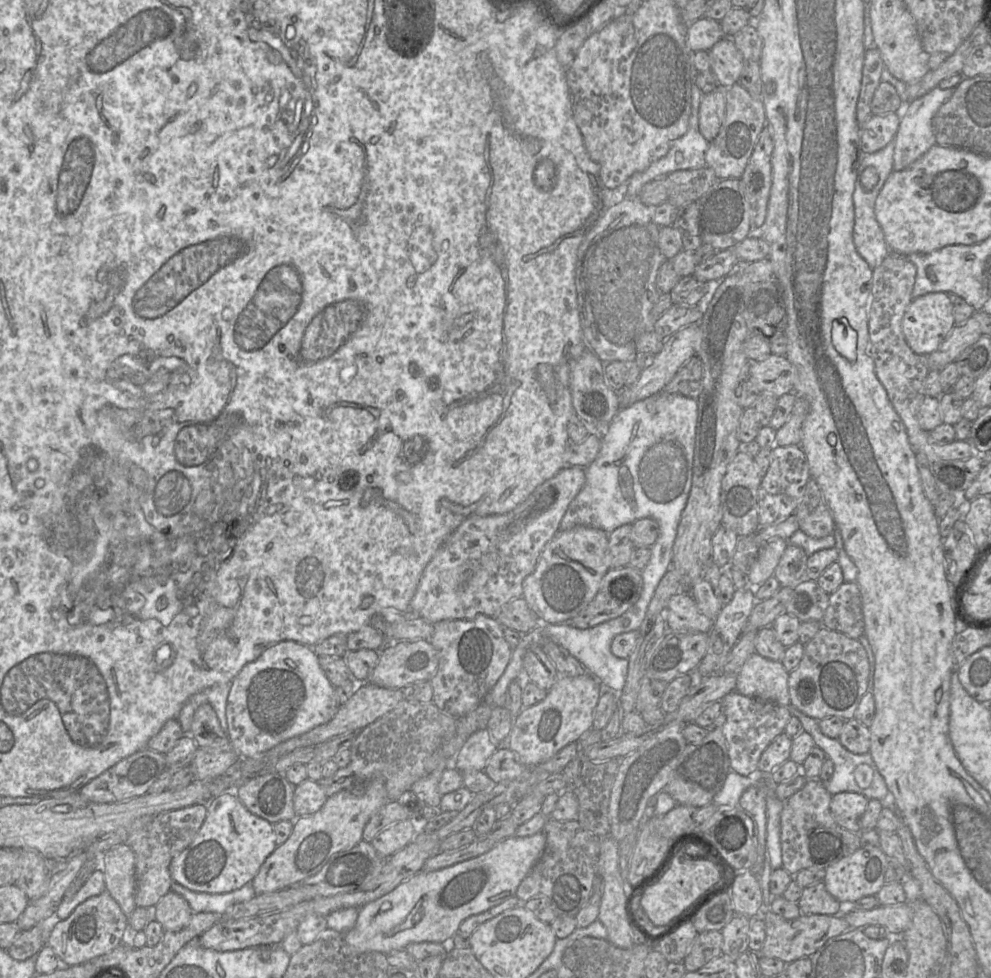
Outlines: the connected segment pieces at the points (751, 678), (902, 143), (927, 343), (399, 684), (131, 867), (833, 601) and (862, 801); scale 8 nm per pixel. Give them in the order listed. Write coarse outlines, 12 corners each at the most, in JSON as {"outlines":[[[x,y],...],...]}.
{"outlines":[[[753,653],[735,691],[787,707],[781,662]],[[937,86],[905,103],[894,171],[937,144],[932,119],[954,88]],[[945,292],[914,298],[902,319],[920,355],[937,350],[955,325]],[[427,640],[384,645],[365,683],[402,689],[436,675]],[[135,853],[98,858],[106,890],[128,919],[136,908]],[[844,582],[821,623],[852,639],[865,634],[861,591]],[[857,792],[832,795],[836,823],[859,833],[869,799]]]}

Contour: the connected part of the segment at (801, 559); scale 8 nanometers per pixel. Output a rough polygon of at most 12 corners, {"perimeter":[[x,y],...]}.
{"perimeter":[[788,544],[774,572],[781,587],[806,579],[808,557]]}

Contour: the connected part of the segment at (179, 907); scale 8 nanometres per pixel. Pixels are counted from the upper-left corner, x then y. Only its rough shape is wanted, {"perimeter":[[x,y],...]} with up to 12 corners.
{"perimeter":[[172,890],[156,904],[164,932],[182,930],[193,913]]}

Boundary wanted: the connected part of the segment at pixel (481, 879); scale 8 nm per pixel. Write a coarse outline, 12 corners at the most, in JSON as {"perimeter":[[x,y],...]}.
{"perimeter":[[543,831],[419,872],[359,909],[342,953],[447,944],[514,896]]}

